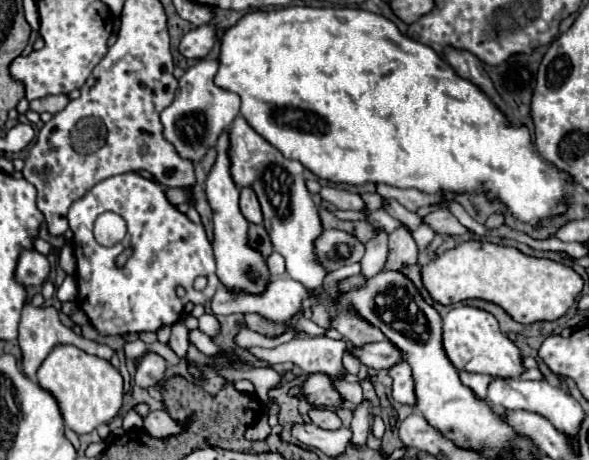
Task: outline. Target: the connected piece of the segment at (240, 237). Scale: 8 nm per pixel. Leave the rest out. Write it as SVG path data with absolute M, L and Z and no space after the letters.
M223 132L217 144L217 150L219 150L217 162L205 182L205 192L213 208L213 222L215 222L213 250L215 250L215 260L217 260L217 276L227 290L233 290L233 292L243 290L245 294L263 294L271 282L271 272L269 272L265 256L259 250L249 246L249 222L243 218L239 210L239 188L235 186L229 174L227 148L229 148L229 138Z

